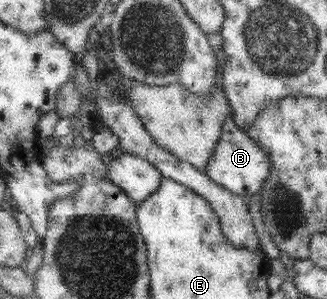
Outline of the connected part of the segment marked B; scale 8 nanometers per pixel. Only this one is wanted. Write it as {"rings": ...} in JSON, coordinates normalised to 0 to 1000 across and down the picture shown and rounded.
{"rings":[[[713,388],[694,398],[691,421],[670,465],[667,492],[642,535],[633,589],[667,622],[755,659],[792,645],[832,585],[832,535],[820,508],[746,431],[728,425]]]}

